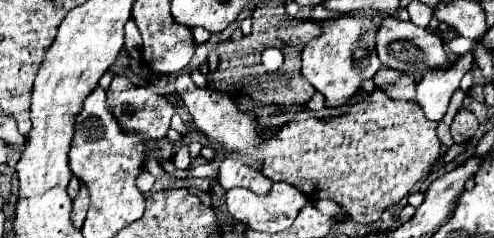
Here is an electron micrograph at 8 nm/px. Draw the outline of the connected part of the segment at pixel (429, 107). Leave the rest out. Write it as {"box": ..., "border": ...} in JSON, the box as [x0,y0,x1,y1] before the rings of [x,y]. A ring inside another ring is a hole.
{"box":[416,54,472,122],"border":[[[472,54],[460,56],[452,66],[448,68],[434,68],[428,70],[422,80],[416,84],[416,102],[424,110],[428,120],[440,122],[446,114],[450,96],[454,90],[458,90],[460,80],[472,66]]]}

